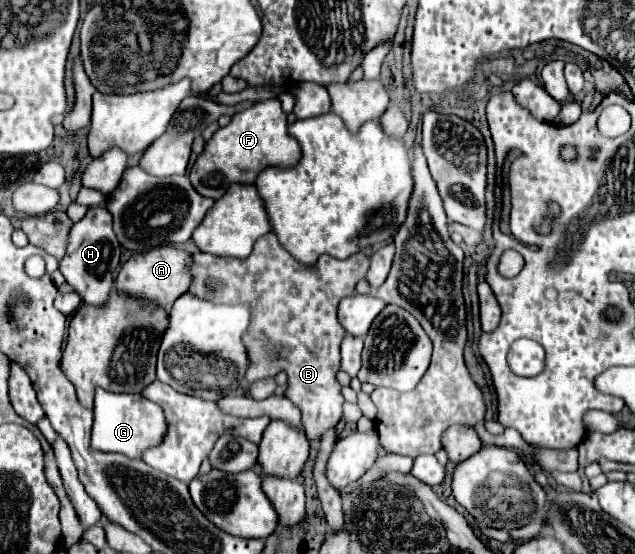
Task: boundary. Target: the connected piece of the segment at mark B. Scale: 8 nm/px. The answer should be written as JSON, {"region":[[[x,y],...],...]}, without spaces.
{"region":[[[274,233],[262,235],[254,243],[254,251],[246,259],[218,257],[218,255],[210,255],[202,251],[196,251],[190,255],[188,271],[192,275],[192,283],[190,283],[188,293],[198,299],[210,299],[212,303],[222,303],[222,305],[246,303],[250,307],[250,313],[252,313],[250,327],[242,337],[246,353],[248,353],[248,361],[250,361],[246,369],[246,379],[248,383],[252,383],[258,379],[274,377],[280,371],[284,371],[288,375],[288,389],[284,395],[302,411],[302,421],[304,421],[306,435],[310,441],[320,439],[320,435],[326,429],[334,427],[342,417],[344,397],[340,391],[342,385],[336,381],[336,373],[340,371],[340,343],[344,339],[344,329],[336,319],[336,309],[344,297],[354,295],[356,283],[364,279],[368,265],[370,265],[370,257],[358,251],[344,261],[322,255],[316,267],[304,267],[296,263],[284,251],[284,247],[280,247]]]}

